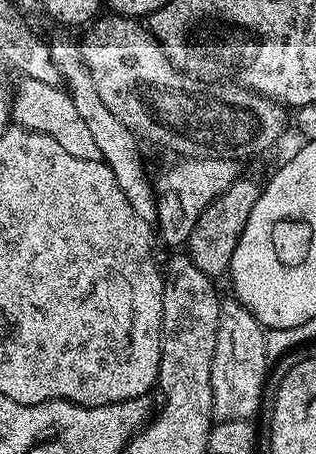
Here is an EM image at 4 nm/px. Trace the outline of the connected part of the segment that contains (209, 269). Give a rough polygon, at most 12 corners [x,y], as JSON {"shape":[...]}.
{"shape":[[245,176],[199,216],[187,257],[208,278],[231,256],[262,187]]}

